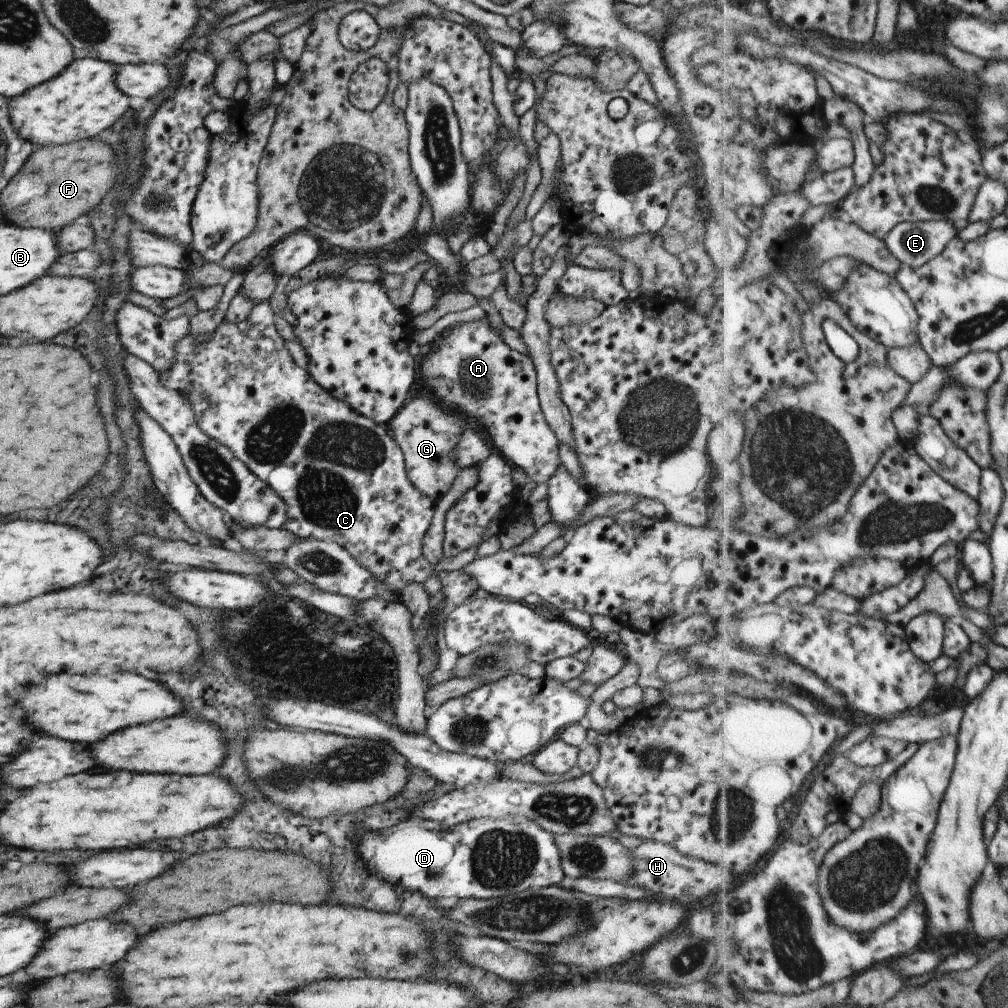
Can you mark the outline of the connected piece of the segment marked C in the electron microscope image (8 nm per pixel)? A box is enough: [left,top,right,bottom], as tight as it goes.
[158,301,435,593]

